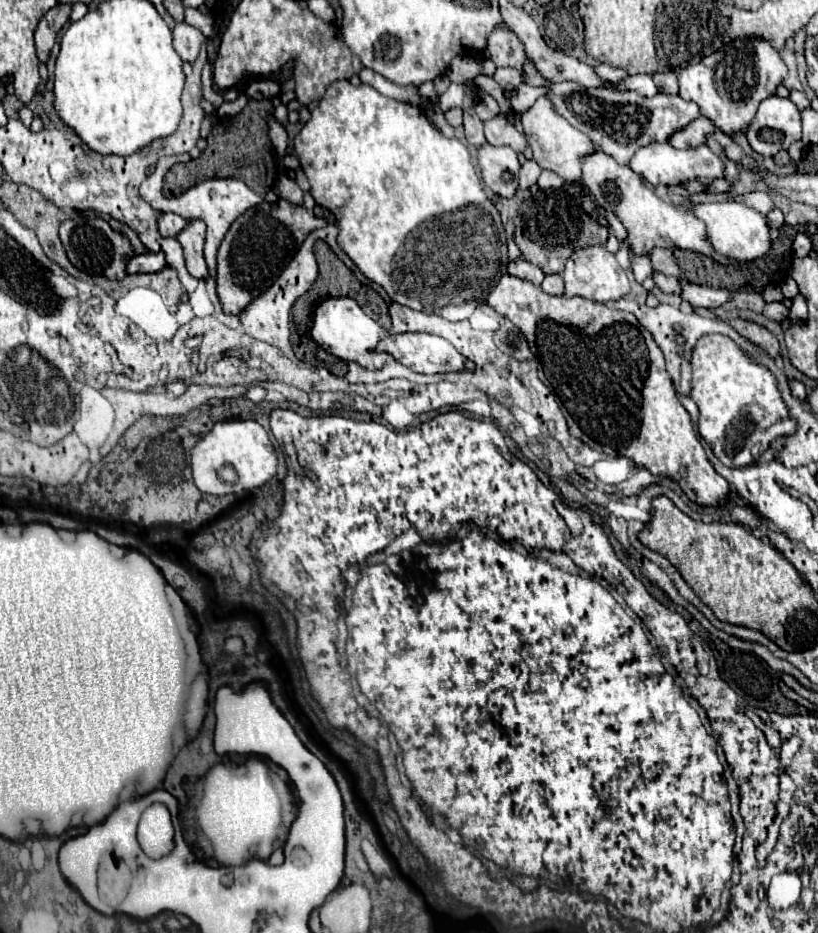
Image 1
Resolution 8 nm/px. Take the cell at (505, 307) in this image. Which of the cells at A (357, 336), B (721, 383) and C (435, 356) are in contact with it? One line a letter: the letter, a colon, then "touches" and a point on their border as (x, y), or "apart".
A: apart
B: touches (698, 433)
C: apart

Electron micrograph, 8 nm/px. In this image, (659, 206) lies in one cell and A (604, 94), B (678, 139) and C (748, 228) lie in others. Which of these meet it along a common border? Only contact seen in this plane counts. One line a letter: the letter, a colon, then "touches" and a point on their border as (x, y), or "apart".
A: touches (613, 158)
B: apart
C: touches (709, 237)

